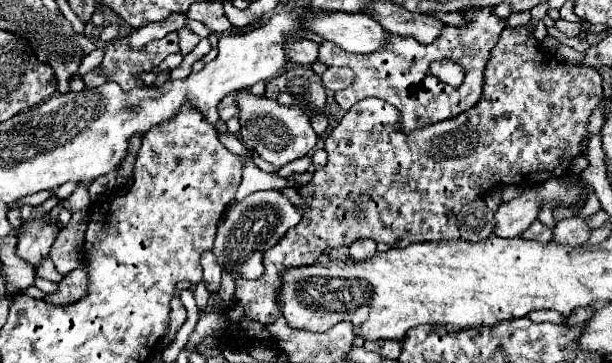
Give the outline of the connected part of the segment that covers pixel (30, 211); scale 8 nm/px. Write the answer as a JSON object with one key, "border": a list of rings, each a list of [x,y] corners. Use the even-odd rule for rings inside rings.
{"border":[[[52,195],[44,203],[38,206],[24,204],[21,206],[21,220],[23,220],[23,222],[29,222],[31,220],[40,219],[51,211],[59,202],[60,199],[58,199],[56,195]]]}

